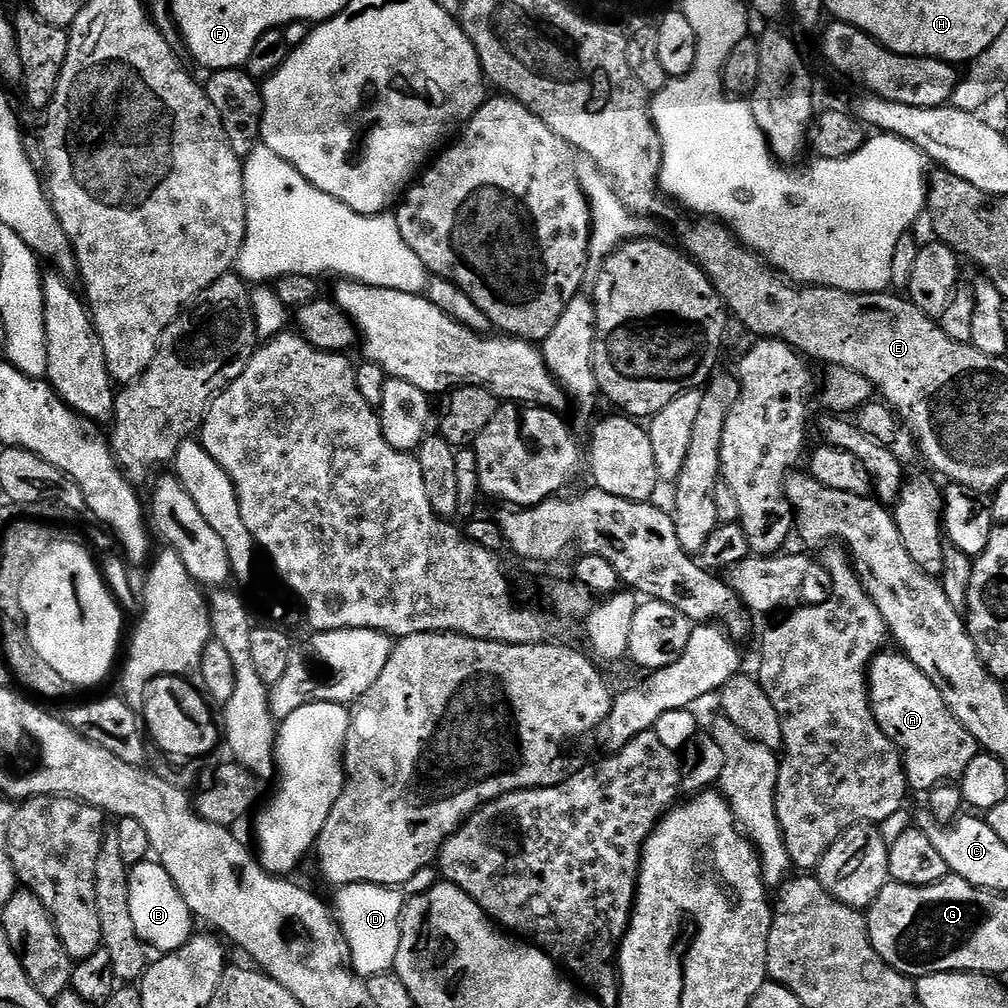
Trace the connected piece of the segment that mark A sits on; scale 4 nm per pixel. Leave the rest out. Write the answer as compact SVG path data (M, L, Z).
M881 651L868 666L868 700L872 703L872 716L880 729L892 739L894 746L900 749L909 789L913 793L928 794L942 782L959 781L970 762L978 755L978 745L970 730L966 730L966 726L954 718L938 686L934 686L934 682L930 682L930 678L926 678L926 674L922 674L922 670L918 670L918 666L914 666L907 656L888 651Z

